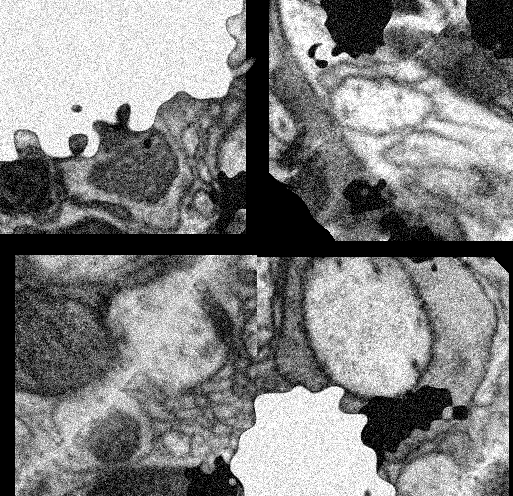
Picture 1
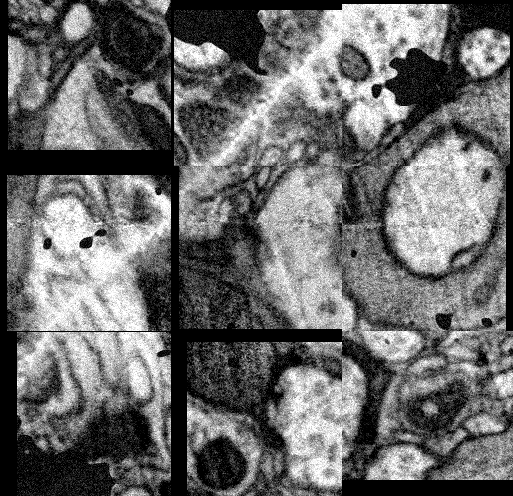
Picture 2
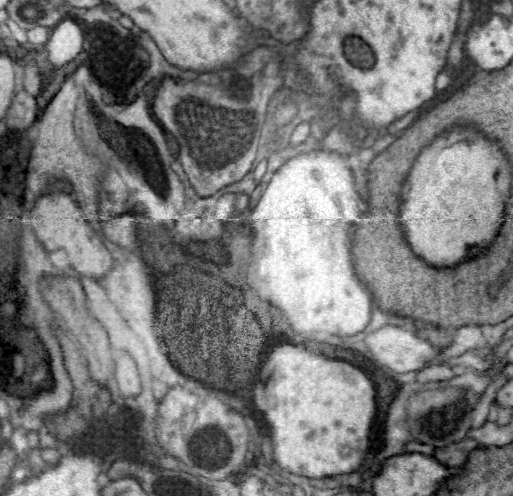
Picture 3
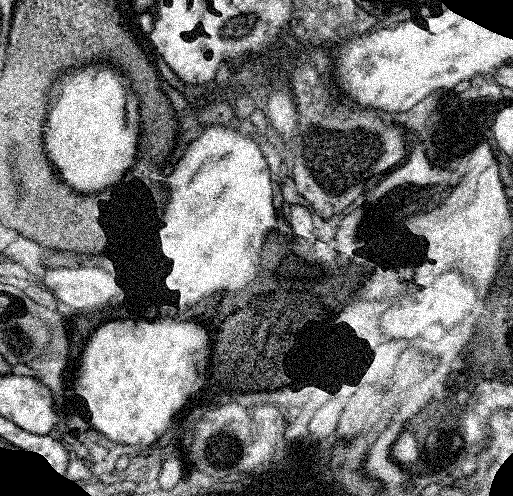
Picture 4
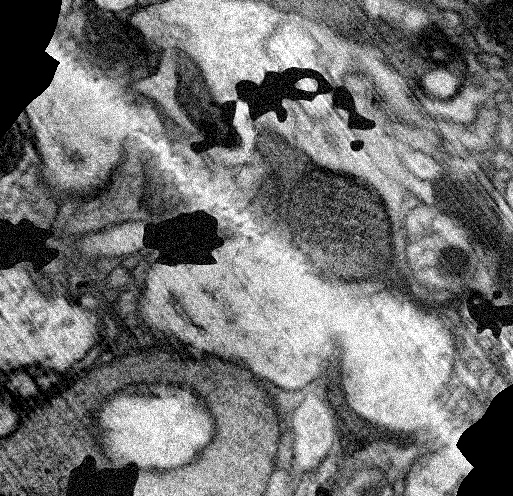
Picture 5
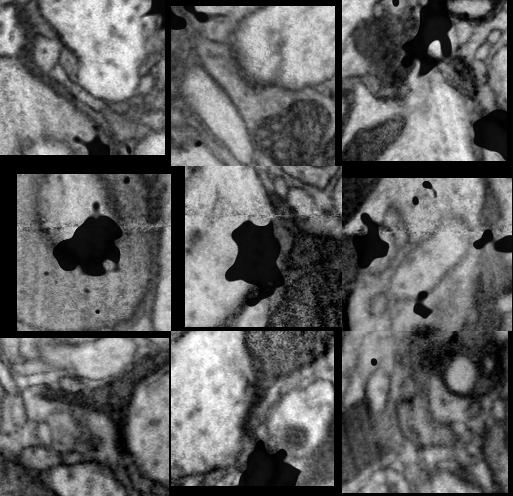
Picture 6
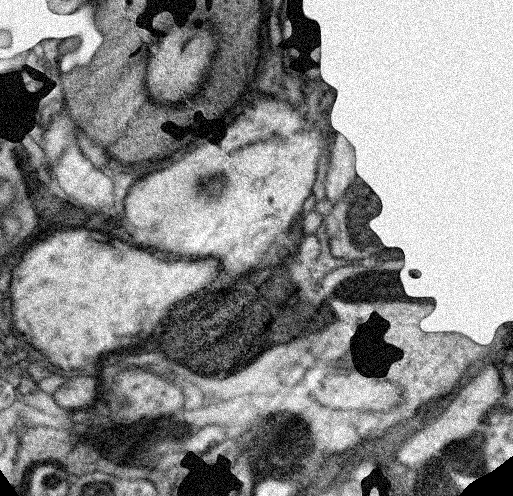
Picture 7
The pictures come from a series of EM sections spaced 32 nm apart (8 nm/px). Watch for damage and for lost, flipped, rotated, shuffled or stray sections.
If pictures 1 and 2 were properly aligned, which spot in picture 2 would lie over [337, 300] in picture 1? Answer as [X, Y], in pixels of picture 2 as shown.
[438, 166]

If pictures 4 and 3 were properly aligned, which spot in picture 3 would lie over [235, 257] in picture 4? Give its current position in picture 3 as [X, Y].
[272, 264]

